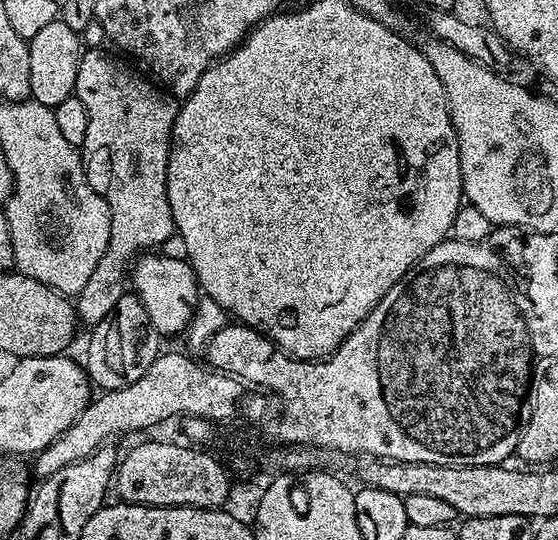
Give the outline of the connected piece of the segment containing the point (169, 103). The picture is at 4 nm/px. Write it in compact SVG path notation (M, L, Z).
M88 48L83 51L80 55L80 63L78 64L78 76L76 77L76 89L74 91L74 96L78 100L82 100L82 105L86 108L86 116L88 117L88 123L86 124L86 140L84 141L82 147L82 157L84 160L84 171L86 172L86 176L88 177L88 183L90 184L90 188L94 188L94 192L98 192L98 196L102 196L106 200L106 204L110 208L110 216L112 219L110 220L110 240L108 241L108 247L106 248L106 252L102 252L102 260L98 260L98 264L94 264L94 272L90 272L90 280L86 280L85 286L82 288L82 292L78 295L75 295L74 305L76 308L76 317L79 319L81 323L84 322L86 324L85 327L91 328L93 326L98 325L102 320L106 320L107 318L113 317L117 312L116 305L119 304L120 301L124 298L124 286L126 290L126 283L130 278L130 271L137 259L138 256L143 255L145 252L151 251L153 248L163 247L163 244L166 240L170 240L170 236L176 233L176 225L174 224L174 216L172 215L172 209L170 208L170 200L168 199L168 157L170 156L170 148L172 147L172 129L174 128L174 120L176 119L176 112L178 109L177 99L173 98L171 94L168 93L167 90L161 88L151 77L145 76L139 69L131 70L130 67L127 66L124 62L119 62L116 58L111 58L110 55L107 54L107 49L104 48Z

